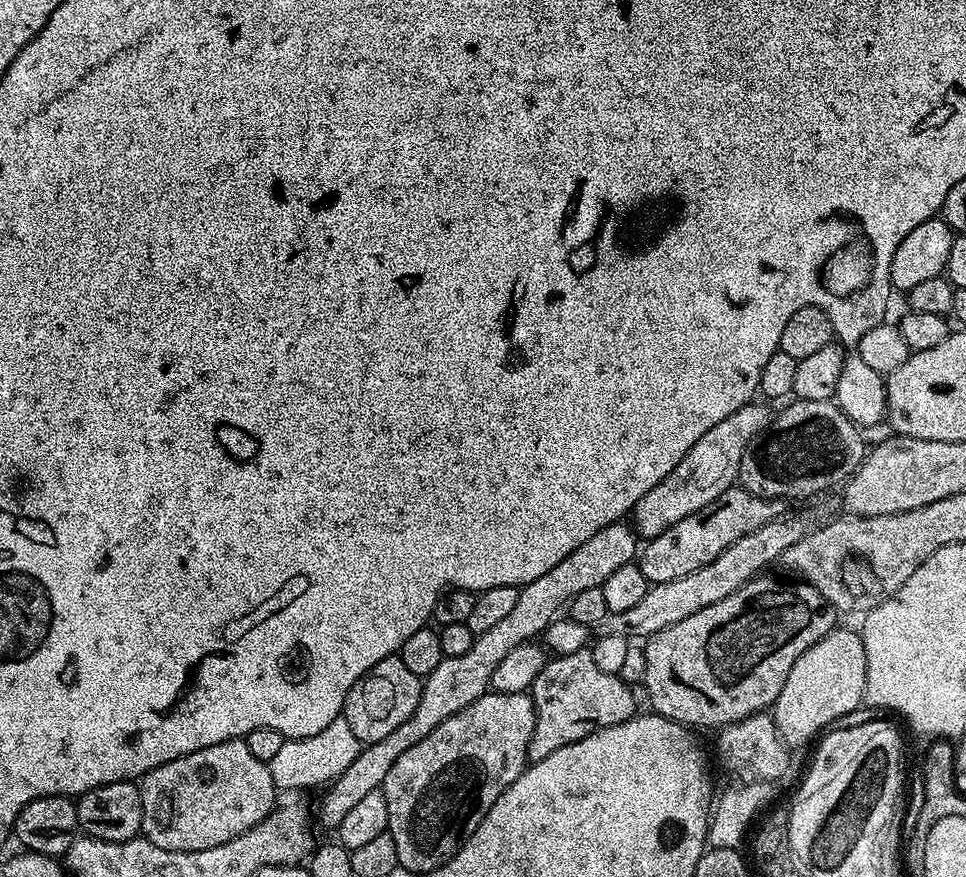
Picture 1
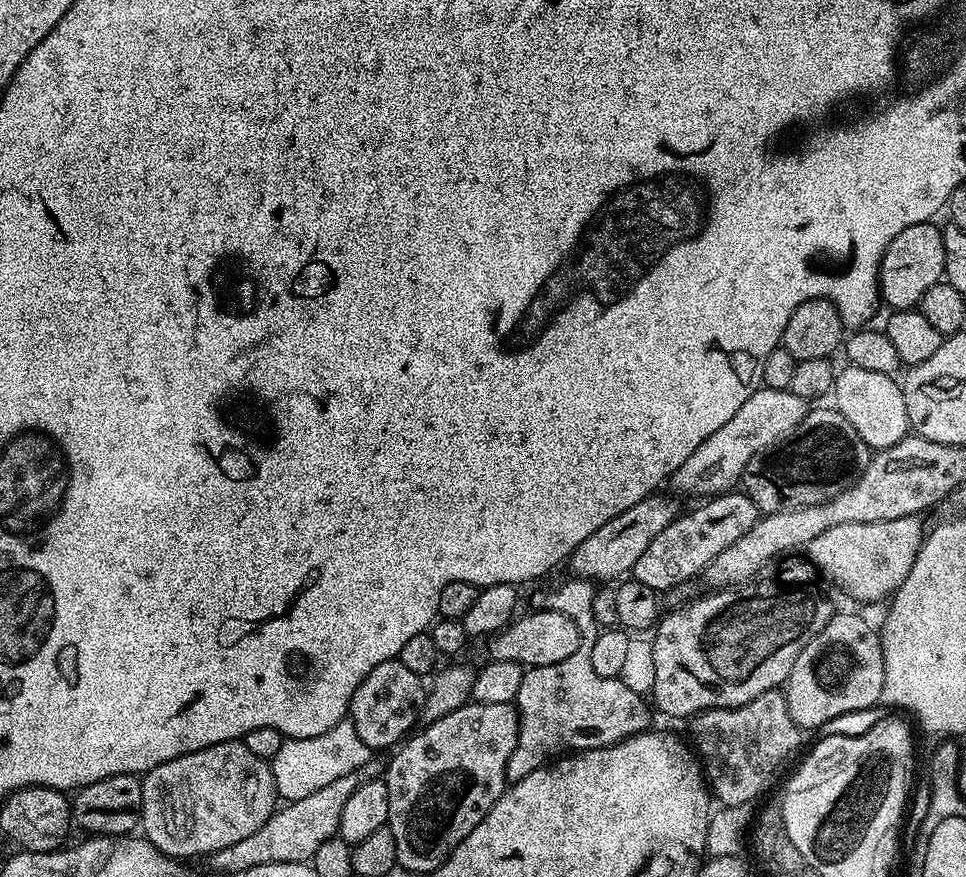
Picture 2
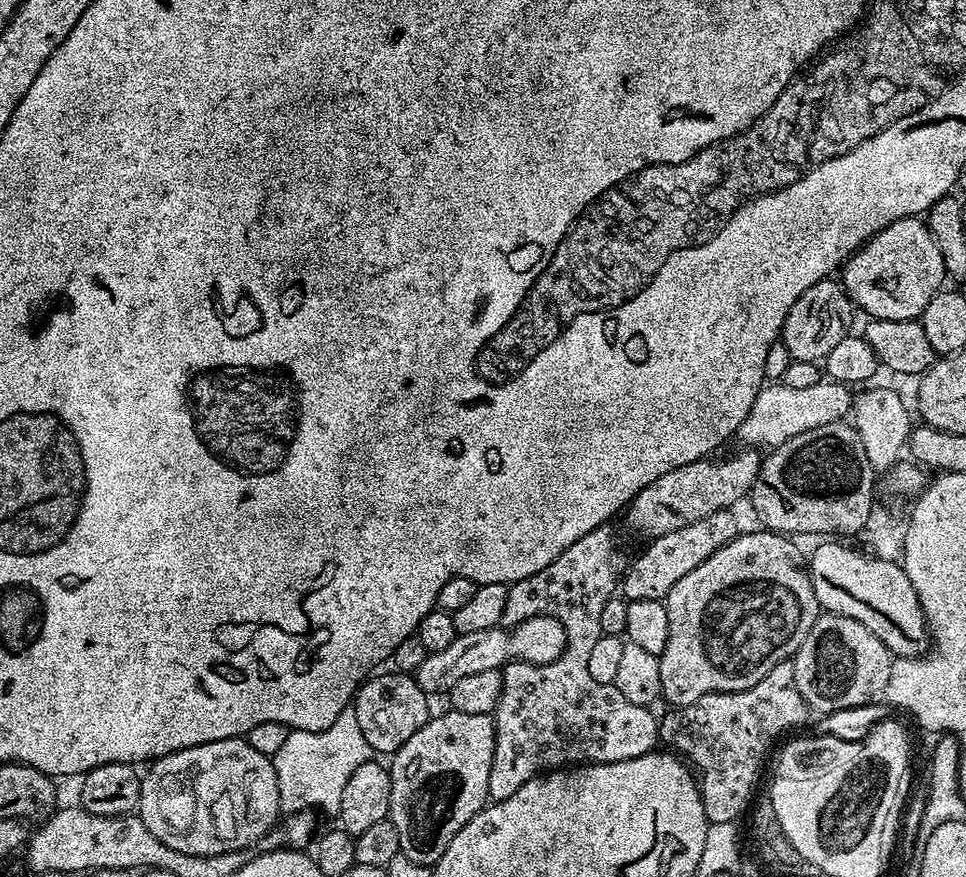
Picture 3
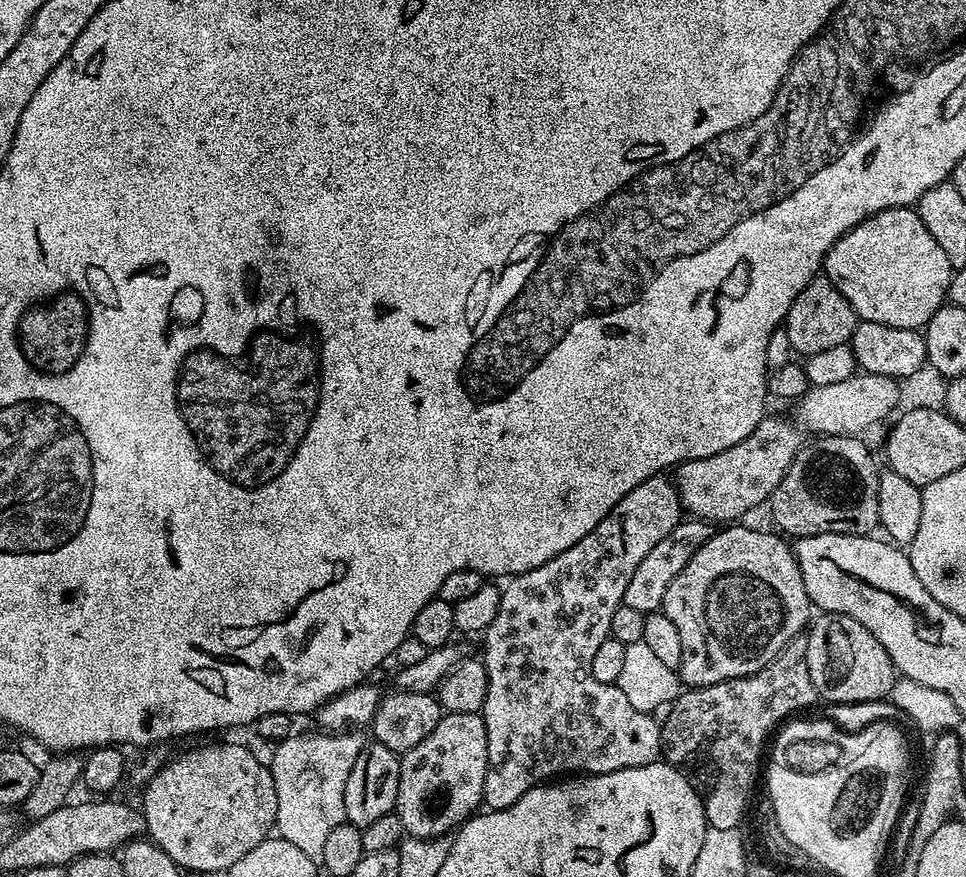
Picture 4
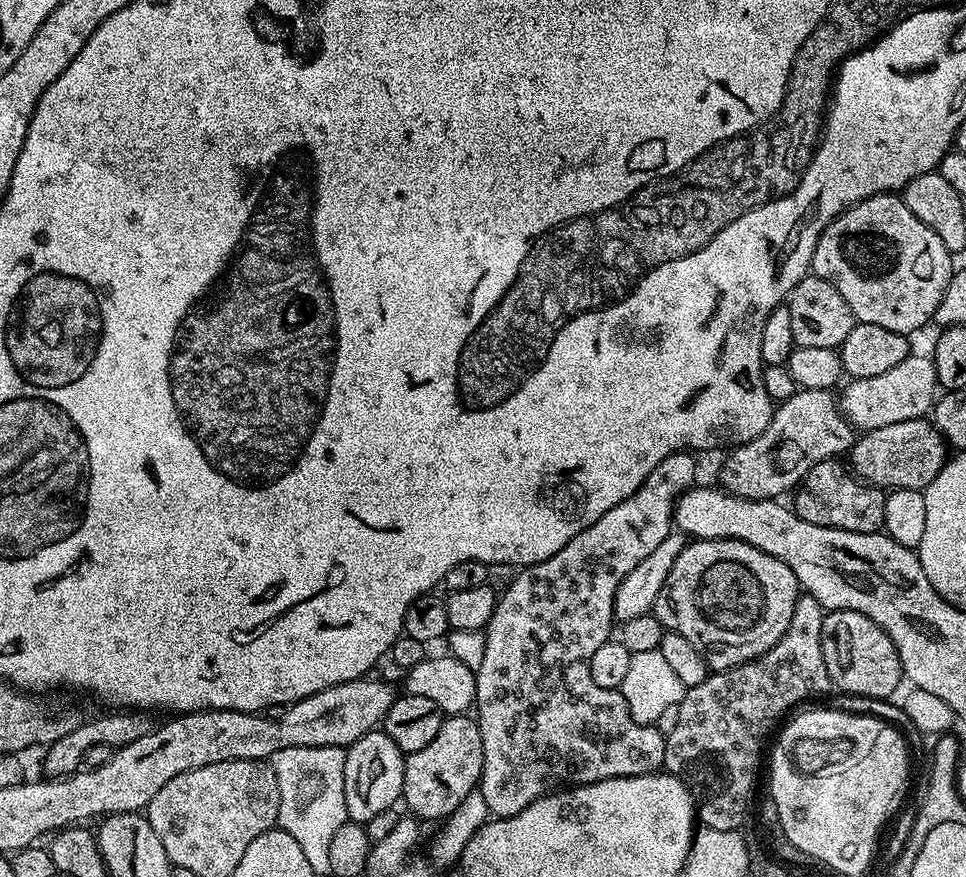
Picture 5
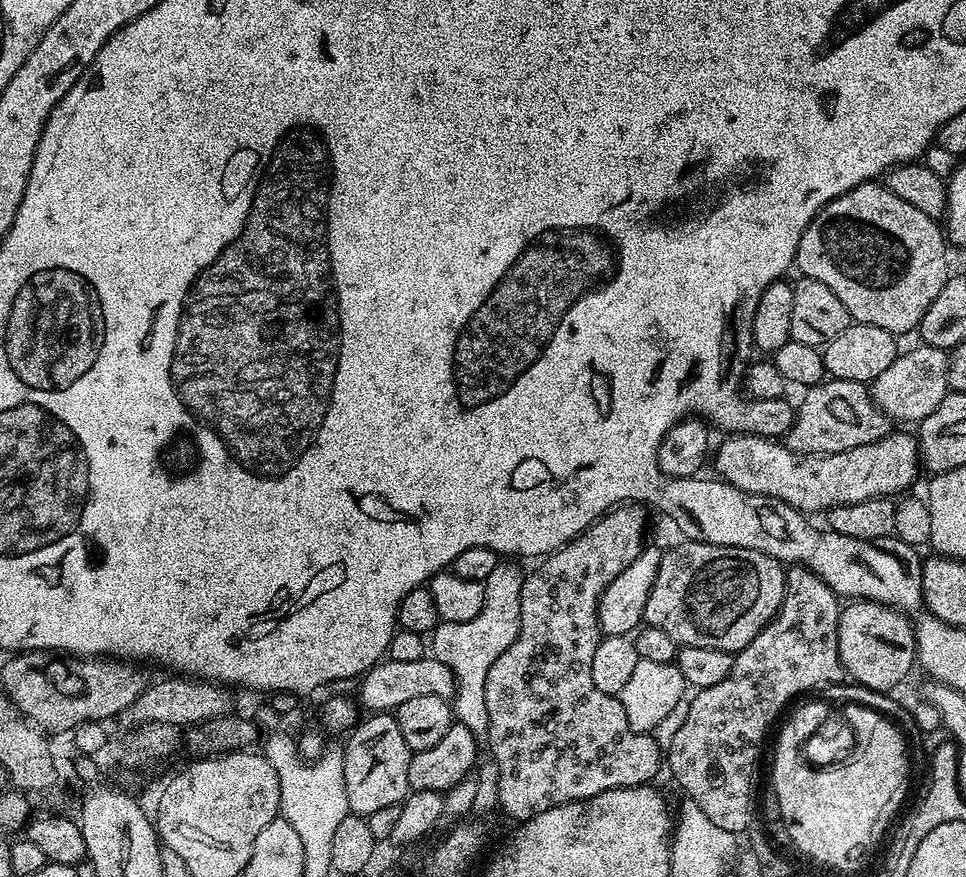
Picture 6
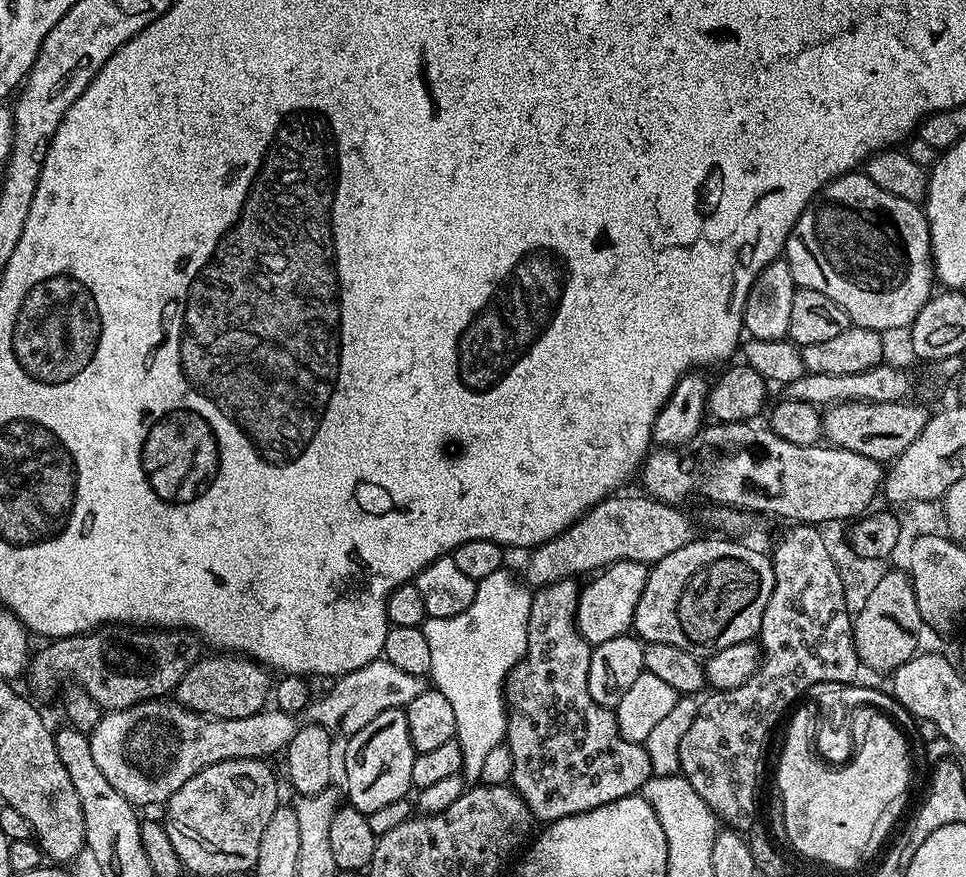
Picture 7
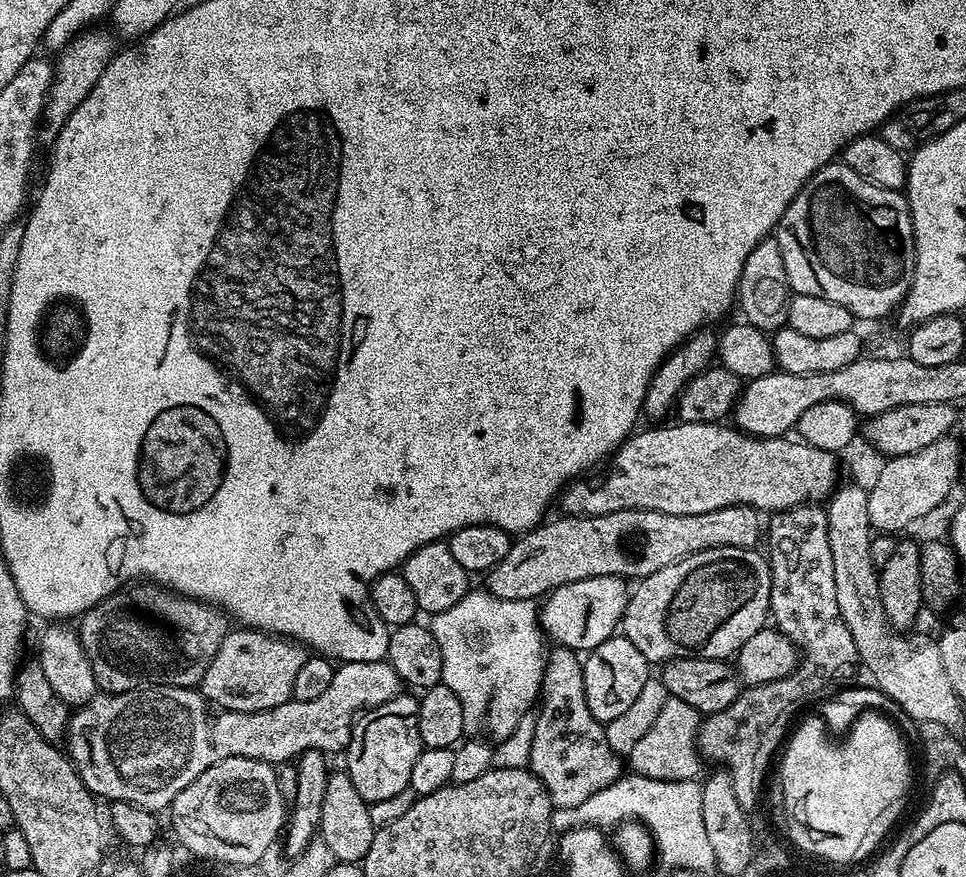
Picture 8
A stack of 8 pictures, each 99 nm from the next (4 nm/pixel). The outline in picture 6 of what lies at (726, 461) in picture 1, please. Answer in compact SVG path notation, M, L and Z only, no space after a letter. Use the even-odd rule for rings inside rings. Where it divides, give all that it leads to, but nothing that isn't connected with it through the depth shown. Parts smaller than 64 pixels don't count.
M921 343L913 352L897 355L896 361L870 385L872 401L893 421L925 420L948 395L948 352Z

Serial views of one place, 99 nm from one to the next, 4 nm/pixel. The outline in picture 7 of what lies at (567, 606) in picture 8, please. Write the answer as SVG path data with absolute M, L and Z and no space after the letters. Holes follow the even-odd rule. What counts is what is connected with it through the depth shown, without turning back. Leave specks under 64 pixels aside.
M620 560L593 575L589 579L592 581L580 588L580 597L576 603L576 629L588 644L595 646L610 642L610 638L625 635L632 628L638 598L642 598L642 590L646 590L648 570L649 565L633 560Z

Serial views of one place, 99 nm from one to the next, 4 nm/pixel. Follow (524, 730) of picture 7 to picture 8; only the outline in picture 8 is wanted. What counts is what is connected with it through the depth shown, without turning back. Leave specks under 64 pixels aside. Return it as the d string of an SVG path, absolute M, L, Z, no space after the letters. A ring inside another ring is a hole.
M556 646L547 653L535 717L528 768L546 786L555 807L578 806L622 775L622 756L610 748L602 721L590 714L584 693L584 666L571 648Z

